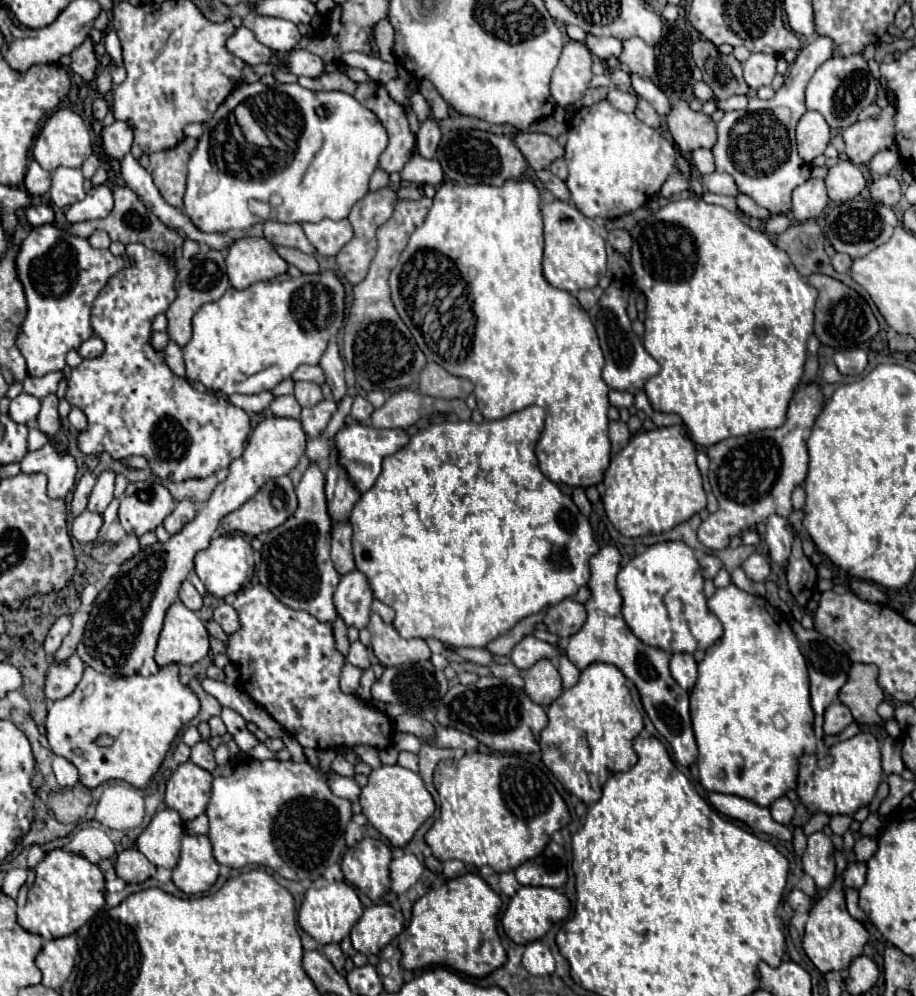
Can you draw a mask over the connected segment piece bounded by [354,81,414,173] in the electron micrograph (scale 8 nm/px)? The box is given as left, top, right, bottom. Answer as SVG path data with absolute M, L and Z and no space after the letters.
M376 81L360 83L354 97L358 103L362 103L372 113L376 113L388 131L390 143L380 157L380 167L388 173L402 171L402 167L408 163L408 159L412 157L412 151L414 151L414 135L410 133L404 107L396 105L388 97L384 85L376 83Z

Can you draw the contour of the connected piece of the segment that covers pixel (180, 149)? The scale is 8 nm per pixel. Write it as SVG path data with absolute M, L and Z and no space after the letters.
M184 137L176 147L150 155L150 173L164 201L176 209L182 209L182 197L186 191L188 159L196 149L196 139Z

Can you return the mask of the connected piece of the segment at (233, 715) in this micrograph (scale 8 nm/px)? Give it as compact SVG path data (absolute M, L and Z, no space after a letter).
M224 707L222 709L222 721L224 721L224 725L226 725L226 729L228 729L228 733L230 735L234 735L234 733L238 733L240 729L246 729L246 721L236 713L236 711L232 711L232 709L228 709L228 707Z

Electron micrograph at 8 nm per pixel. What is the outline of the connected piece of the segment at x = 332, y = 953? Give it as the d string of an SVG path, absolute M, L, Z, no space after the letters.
M336 943L324 945L324 947L322 947L322 953L332 961L332 965L336 967L336 971L342 971L342 967L344 967L344 955L342 955L340 945L336 945Z

